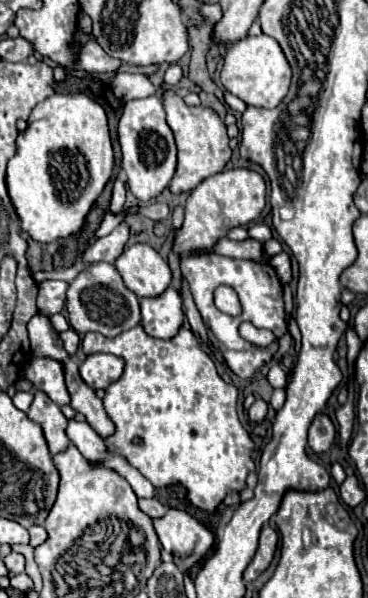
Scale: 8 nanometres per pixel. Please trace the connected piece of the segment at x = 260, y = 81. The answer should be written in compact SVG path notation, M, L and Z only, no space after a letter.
M258 35L258 37L244 37L240 41L236 41L226 57L224 57L224 67L220 73L222 85L234 93L236 97L240 97L242 101L246 101L248 105L254 107L276 107L288 93L290 87L290 65L282 53L282 47L278 45L276 39L272 39L270 35Z

